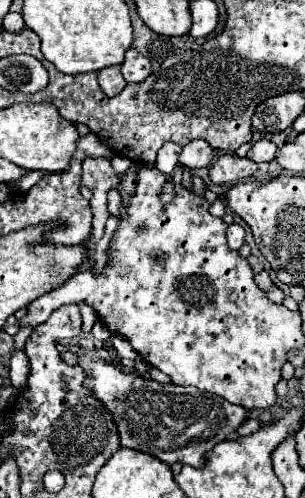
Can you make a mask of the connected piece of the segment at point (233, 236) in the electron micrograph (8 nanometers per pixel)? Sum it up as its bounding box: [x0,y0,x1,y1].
[226,223,244,249]

